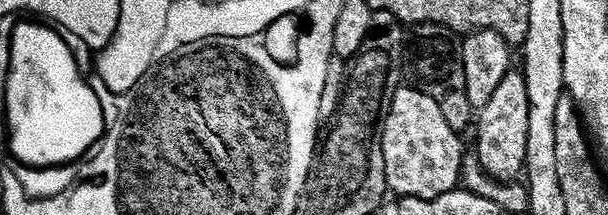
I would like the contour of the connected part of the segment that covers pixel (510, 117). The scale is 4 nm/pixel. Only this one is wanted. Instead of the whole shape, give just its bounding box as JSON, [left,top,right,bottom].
[476,70,530,182]

